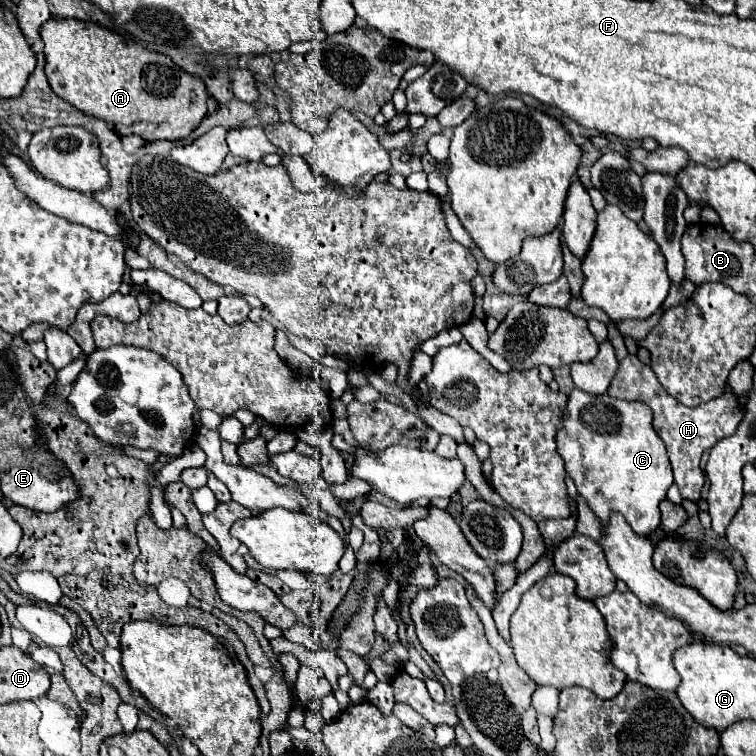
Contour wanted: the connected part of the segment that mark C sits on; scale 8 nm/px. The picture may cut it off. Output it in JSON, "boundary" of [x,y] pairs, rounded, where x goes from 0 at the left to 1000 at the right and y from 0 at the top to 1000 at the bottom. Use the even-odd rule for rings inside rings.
{"boundary":[[[758,516],[753,521],[753,548],[745,556],[745,566],[737,577],[737,595],[747,611],[750,627],[758,632],[766,653],[779,664],[782,675],[792,688],[803,688],[803,680],[811,675],[821,677],[829,693],[848,709],[872,698],[874,677],[872,664],[882,656],[885,643],[890,640],[888,611],[877,582],[864,566],[864,545],[851,532],[829,532],[808,526],[806,521],[776,521],[774,516]]]}

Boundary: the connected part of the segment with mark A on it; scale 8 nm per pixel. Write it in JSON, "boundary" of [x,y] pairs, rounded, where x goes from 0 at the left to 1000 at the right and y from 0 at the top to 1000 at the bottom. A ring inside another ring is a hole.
{"boundary":[[[62,26],[54,37],[62,103],[75,127],[110,151],[139,159],[157,180],[181,177],[194,188],[242,185],[274,151],[269,106],[242,95],[210,69],[168,56],[149,40],[112,26]]]}

